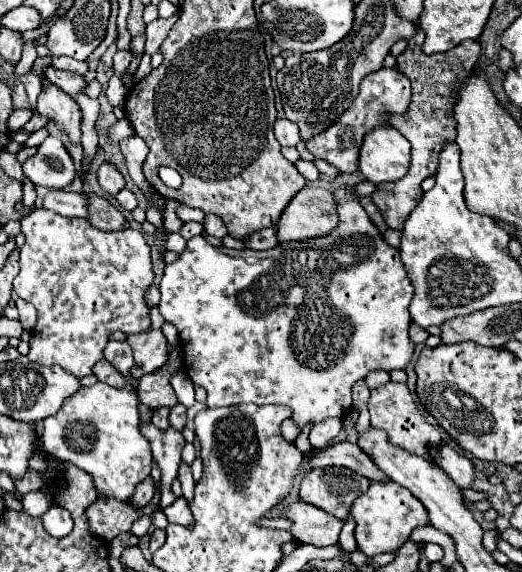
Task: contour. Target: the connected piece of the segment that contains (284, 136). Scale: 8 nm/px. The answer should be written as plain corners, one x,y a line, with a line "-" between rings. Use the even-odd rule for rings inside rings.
287,118
275,122
275,138
281,146
291,146
291,148
295,148
301,142
299,128
295,124
291,124

